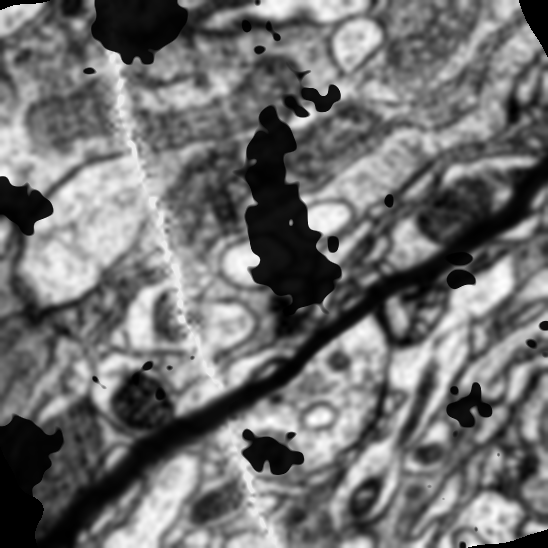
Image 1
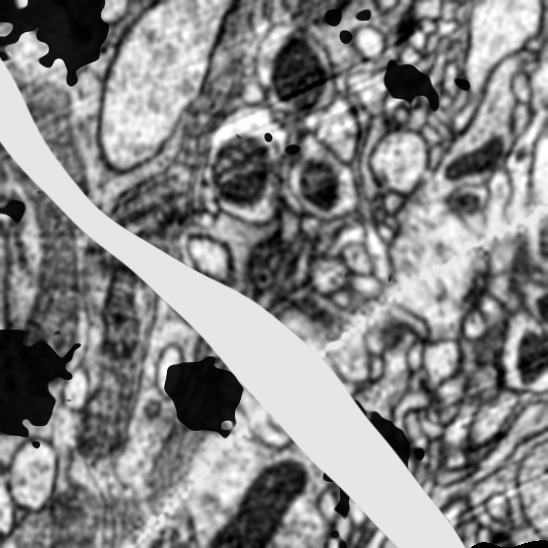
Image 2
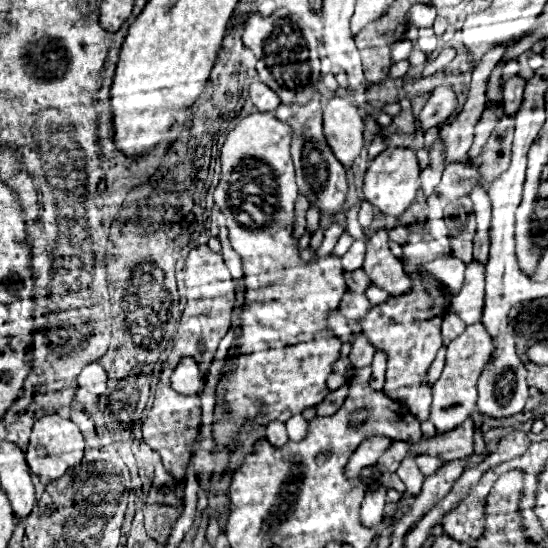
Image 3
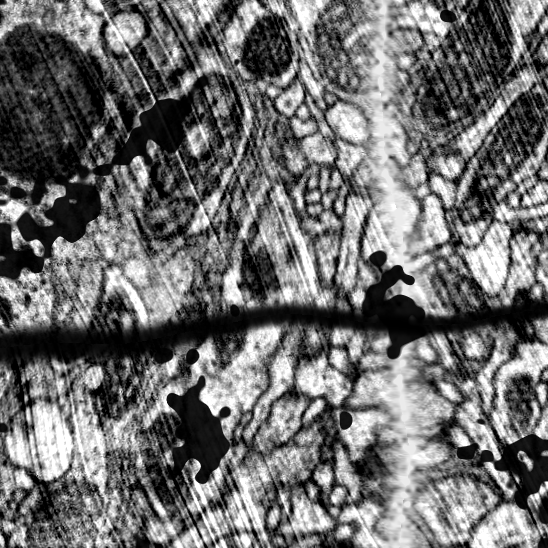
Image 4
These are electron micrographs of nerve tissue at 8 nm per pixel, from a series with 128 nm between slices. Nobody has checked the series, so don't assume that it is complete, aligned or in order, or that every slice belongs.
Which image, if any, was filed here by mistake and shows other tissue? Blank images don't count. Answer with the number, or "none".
none

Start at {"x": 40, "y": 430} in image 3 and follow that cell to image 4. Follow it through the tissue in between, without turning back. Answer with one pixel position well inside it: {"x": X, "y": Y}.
{"x": 37, "y": 437}

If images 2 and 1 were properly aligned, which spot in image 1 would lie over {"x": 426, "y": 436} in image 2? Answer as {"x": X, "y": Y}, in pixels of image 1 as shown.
{"x": 484, "y": 299}

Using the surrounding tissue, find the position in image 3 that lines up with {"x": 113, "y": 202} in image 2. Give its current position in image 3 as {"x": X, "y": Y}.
{"x": 117, "y": 207}

